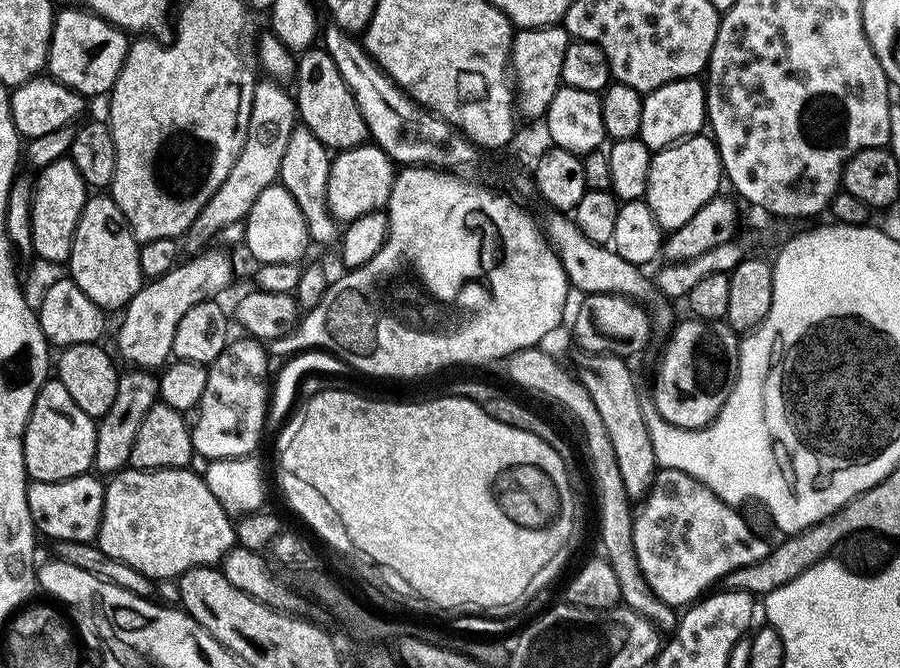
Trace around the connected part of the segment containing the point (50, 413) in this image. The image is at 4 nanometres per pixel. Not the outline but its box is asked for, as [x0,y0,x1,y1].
[24,378,96,482]

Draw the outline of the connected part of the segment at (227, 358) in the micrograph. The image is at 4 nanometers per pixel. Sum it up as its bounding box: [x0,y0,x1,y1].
[190,338,270,462]

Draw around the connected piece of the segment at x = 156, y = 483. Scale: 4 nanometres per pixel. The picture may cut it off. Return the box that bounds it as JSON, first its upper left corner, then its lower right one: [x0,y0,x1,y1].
[98,467,237,582]

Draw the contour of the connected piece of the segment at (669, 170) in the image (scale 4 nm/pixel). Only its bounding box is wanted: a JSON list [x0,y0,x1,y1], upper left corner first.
[646,134,722,230]

